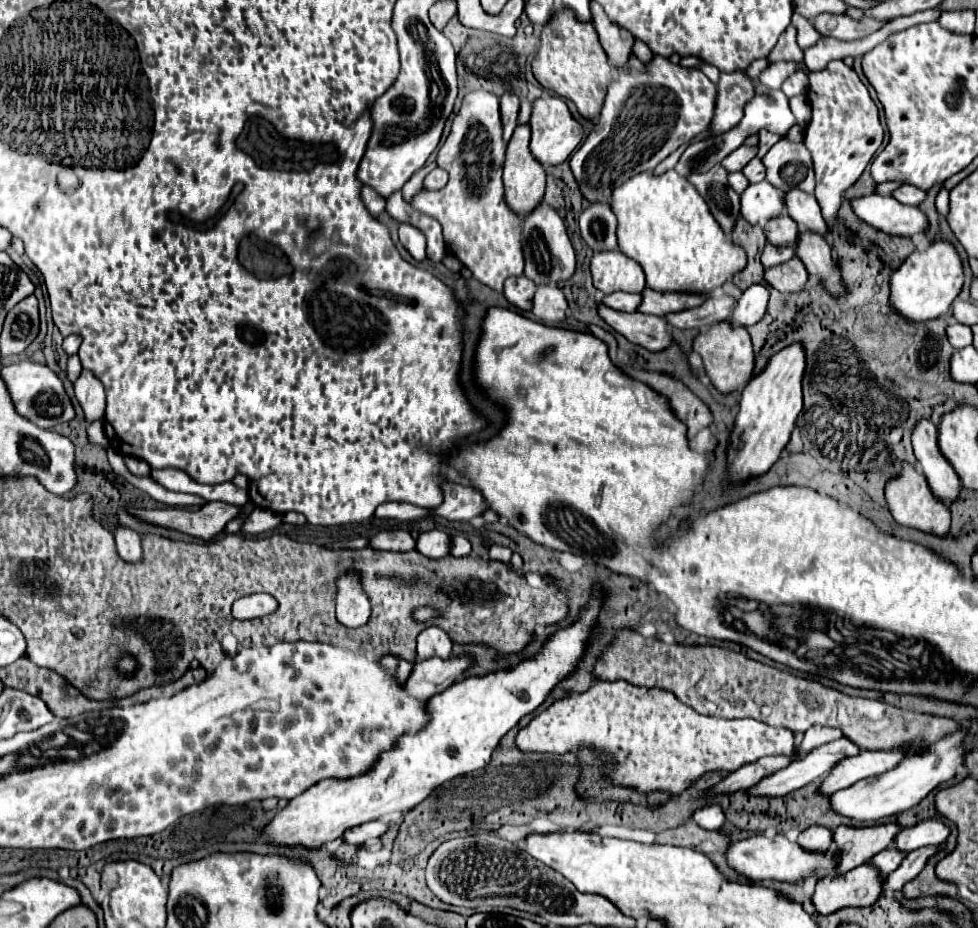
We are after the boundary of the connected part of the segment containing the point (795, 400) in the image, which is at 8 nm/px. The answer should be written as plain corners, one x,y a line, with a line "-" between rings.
791,343
775,353
765,369
755,375
741,393
741,409
735,419
729,447
729,471
733,481
745,481
749,477
763,475
779,459
789,435
795,427
795,419
803,409
803,375
805,375
805,347

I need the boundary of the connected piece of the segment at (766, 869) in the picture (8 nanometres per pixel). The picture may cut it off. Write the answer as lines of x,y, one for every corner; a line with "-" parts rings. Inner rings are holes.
753,835
749,839
731,843
729,849
725,851
725,859
727,859
727,865
735,873
739,873
739,875
743,875
743,877
747,877
751,881
773,879
773,881
789,881
789,883
799,883
799,881
805,881
809,877
817,877
819,871
833,873
835,863
837,863
837,859
833,855
827,857
823,853
803,851
797,843
791,843
783,835
777,835
777,837

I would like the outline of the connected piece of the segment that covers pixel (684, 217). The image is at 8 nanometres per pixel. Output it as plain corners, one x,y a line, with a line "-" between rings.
675,169
665,171
663,175
655,175
653,171
645,171
635,175
617,187
611,195
611,211
617,215
617,245
619,251
629,255
633,261
641,263
647,287
655,291
687,291
687,293
713,293
717,287
725,283
727,277
735,275
745,267
745,251
729,241
719,223
713,219
705,199
701,199
699,191
681,177

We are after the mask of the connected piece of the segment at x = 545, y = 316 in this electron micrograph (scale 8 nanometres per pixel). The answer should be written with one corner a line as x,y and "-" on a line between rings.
537,285
531,311
543,323
563,321
563,317
567,313
567,299
565,299
565,295
563,295
563,291
559,287

